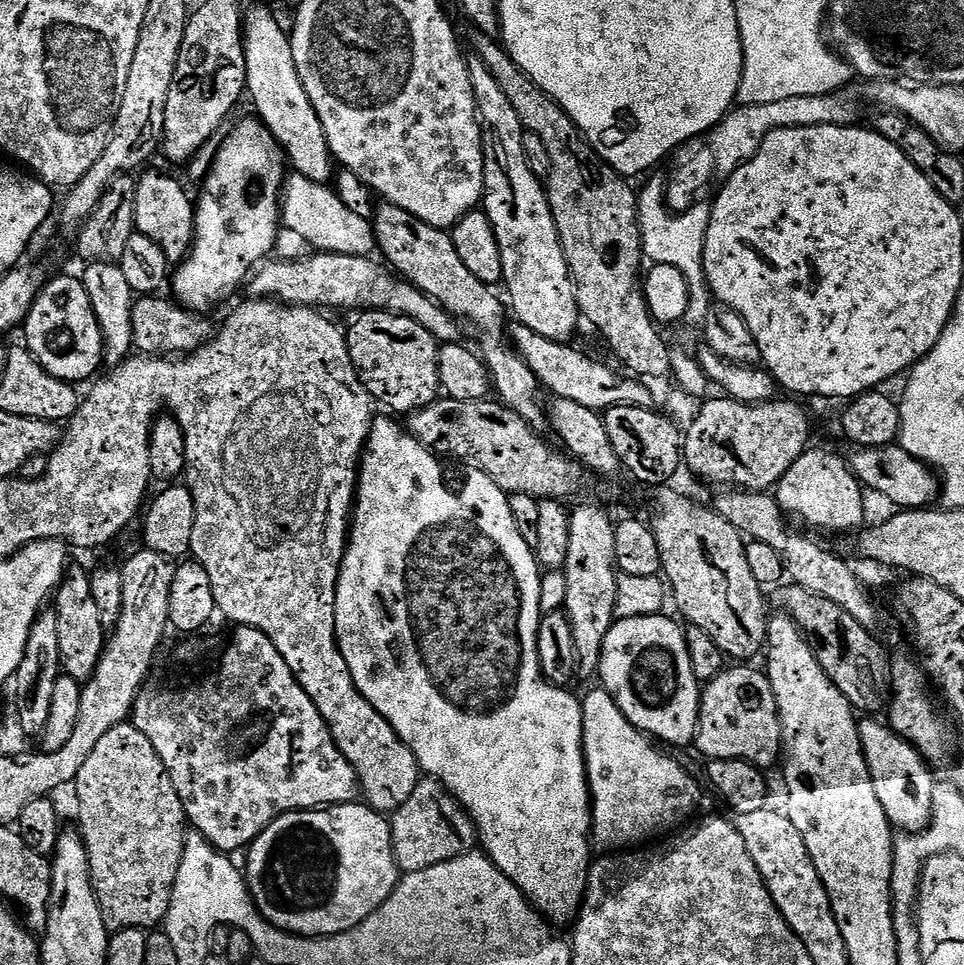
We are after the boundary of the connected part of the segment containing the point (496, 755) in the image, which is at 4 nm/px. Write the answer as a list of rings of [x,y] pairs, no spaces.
[[[380,418],[372,425],[372,432],[368,436],[358,495],[354,500],[354,525],[350,530],[344,564],[340,568],[340,581],[336,587],[336,640],[340,644],[340,653],[346,658],[346,666],[356,688],[368,699],[370,706],[374,706],[374,710],[378,710],[378,714],[390,722],[401,742],[416,755],[421,773],[440,781],[461,809],[471,819],[472,816],[476,819],[476,828],[484,843],[483,851],[495,862],[498,870],[513,880],[529,904],[550,918],[553,925],[564,924],[568,915],[570,920],[573,914],[579,913],[580,905],[584,902],[584,892],[588,888],[588,870],[594,856],[594,848],[590,843],[592,797],[584,758],[584,710],[581,701],[575,700],[568,693],[567,687],[549,681],[540,668],[542,568],[533,545],[528,544],[521,532],[521,526],[517,523],[505,493],[499,490],[479,492],[472,488],[465,494],[464,500],[459,500],[444,481],[441,457],[401,425],[400,428],[394,421]]]

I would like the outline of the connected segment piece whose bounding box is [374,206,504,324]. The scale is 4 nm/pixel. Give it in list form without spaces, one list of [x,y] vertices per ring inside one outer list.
[[[385,207],[375,213],[374,231],[379,251],[384,251],[383,259],[397,273],[411,278],[417,288],[457,317],[469,316],[480,324],[488,324],[491,320],[496,324],[503,322],[504,308],[499,298],[492,293],[495,291],[470,274],[470,270],[466,270],[451,235],[445,229],[430,226],[402,208]]]

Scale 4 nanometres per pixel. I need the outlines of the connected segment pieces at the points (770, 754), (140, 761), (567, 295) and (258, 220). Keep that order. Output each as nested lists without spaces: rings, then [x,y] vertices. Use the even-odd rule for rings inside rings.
[[[752,666],[725,667],[714,679],[705,683],[700,697],[700,726],[694,748],[713,760],[745,760],[761,770],[781,759],[782,727],[780,710],[767,675]]]
[[[135,724],[114,726],[102,734],[86,758],[86,766],[76,775],[75,788],[80,803],[78,828],[88,845],[92,885],[104,925],[110,930],[152,930],[163,925],[182,866],[186,817],[158,750]]]
[[[477,71],[474,83],[481,117],[489,129],[492,127],[496,131],[504,147],[496,152],[500,173],[487,181],[482,204],[500,243],[504,259],[503,283],[508,284],[508,292],[512,295],[515,319],[534,330],[534,334],[542,334],[542,338],[550,338],[559,344],[569,343],[576,332],[576,323],[582,320],[580,302],[576,299],[576,281],[568,270],[568,259],[545,185],[536,177],[539,176],[537,169],[528,161],[526,129],[491,72]]]
[[[259,119],[242,121],[225,140],[204,193],[200,200],[198,196],[195,205],[196,235],[192,251],[170,280],[170,288],[176,291],[175,299],[183,307],[207,313],[207,308],[230,299],[243,284],[245,287],[253,269],[273,255],[282,231],[284,162],[286,166],[285,149],[274,139],[272,129]]]

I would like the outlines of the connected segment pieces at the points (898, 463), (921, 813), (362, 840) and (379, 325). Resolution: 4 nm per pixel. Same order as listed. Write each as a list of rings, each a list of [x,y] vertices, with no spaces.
[[[899,446],[857,447],[855,451],[856,453],[850,456],[850,467],[856,473],[856,479],[865,489],[873,488],[878,495],[885,496],[892,504],[897,504],[897,509],[927,508],[941,499],[941,477],[923,460],[911,456],[906,449]]]
[[[876,718],[865,720],[868,721],[860,724],[860,741],[868,760],[874,791],[878,794],[878,802],[882,802],[882,810],[886,810],[888,823],[901,833],[927,830],[932,823],[934,794],[938,785],[937,778],[932,777],[933,769],[920,751],[913,744],[907,744],[887,723],[879,724]]]
[[[364,802],[282,814],[252,841],[246,855],[246,883],[256,907],[273,926],[296,936],[337,936],[358,926],[384,905],[402,879],[392,849],[391,823]]]
[[[364,310],[347,329],[350,354],[360,372],[360,382],[374,401],[396,412],[411,414],[435,404],[442,387],[439,372],[441,345],[418,322],[395,312]]]

